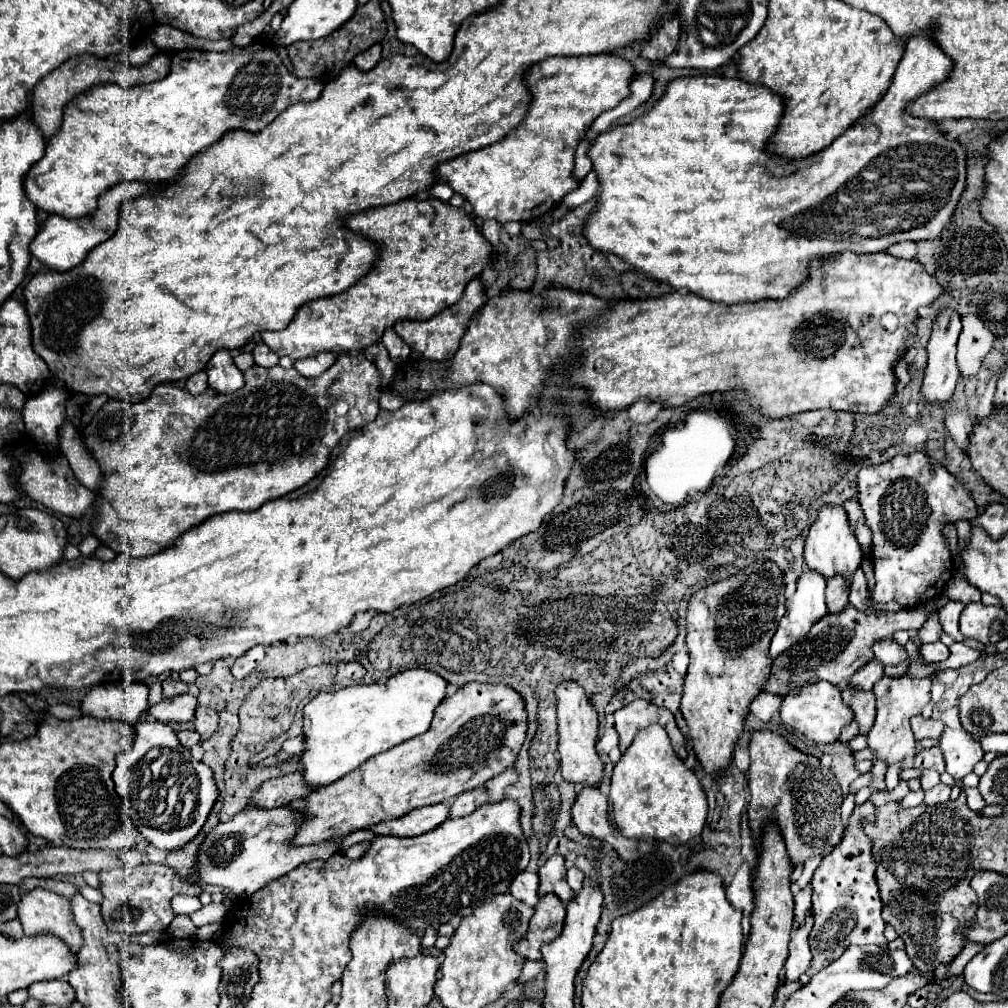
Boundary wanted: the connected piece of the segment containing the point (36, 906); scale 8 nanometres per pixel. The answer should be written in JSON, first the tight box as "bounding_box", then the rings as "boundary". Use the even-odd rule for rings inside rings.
{"bounding_box":[19,888,83,954],"boundary":[[[35,888],[21,896],[19,902],[19,920],[23,924],[25,936],[53,934],[61,938],[73,954],[83,946],[83,936],[79,926],[71,918],[71,908],[65,896]]]}

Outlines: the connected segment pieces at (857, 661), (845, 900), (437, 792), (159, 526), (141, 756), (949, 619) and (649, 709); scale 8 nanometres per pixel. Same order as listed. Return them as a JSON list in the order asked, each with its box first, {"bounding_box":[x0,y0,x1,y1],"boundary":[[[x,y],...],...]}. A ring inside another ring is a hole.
[{"bounding_box":[765,602,937,696],"boundary":[[[927,602],[925,606],[919,608],[903,608],[899,612],[883,612],[881,616],[875,614],[865,614],[859,612],[855,606],[847,606],[839,614],[827,614],[823,616],[807,634],[805,640],[797,642],[791,650],[783,652],[779,658],[773,660],[771,666],[771,676],[765,684],[765,692],[785,696],[789,690],[827,680],[831,684],[845,684],[855,670],[871,662],[873,656],[873,644],[879,638],[893,638],[897,630],[909,630],[909,628],[921,628],[931,614],[937,614],[935,602]]]},{"bounding_box":[799,802,887,984],"boundary":[[[865,802],[861,806],[855,806],[845,836],[839,846],[833,848],[831,854],[827,854],[819,868],[813,874],[811,886],[813,886],[813,930],[809,938],[809,946],[813,952],[813,960],[809,970],[799,978],[801,984],[807,984],[813,974],[817,974],[821,968],[825,968],[829,962],[839,958],[847,946],[851,944],[877,944],[881,948],[887,948],[887,938],[883,936],[885,920],[881,916],[883,904],[879,898],[879,888],[875,880],[875,858],[871,852],[871,838],[863,834],[859,828],[859,822],[865,818],[867,822],[875,822],[875,804]]]},{"bounding_box":[291,682,527,846],"boundary":[[[469,682],[435,708],[431,728],[423,736],[411,738],[391,750],[385,750],[383,754],[377,754],[375,758],[369,758],[367,762],[363,762],[363,766],[359,766],[359,770],[353,770],[351,774],[339,778],[339,782],[331,782],[323,788],[313,788],[305,798],[301,798],[303,806],[299,806],[297,812],[303,816],[303,822],[295,832],[291,846],[339,840],[351,832],[371,828],[373,824],[401,818],[415,808],[451,802],[457,794],[479,788],[487,780],[511,768],[525,740],[525,732],[527,714],[521,696],[513,688],[501,684]]]},{"bounding_box":[83,352,381,556],"boundary":[[[361,352],[357,354],[343,354],[337,358],[337,362],[323,372],[321,376],[315,378],[305,378],[301,376],[295,368],[281,368],[281,366],[273,366],[273,368],[261,368],[261,366],[253,366],[249,370],[243,372],[245,374],[245,386],[233,394],[217,394],[215,390],[207,388],[203,394],[199,396],[191,396],[187,390],[177,388],[173,384],[159,384],[153,388],[151,396],[139,404],[131,404],[127,400],[109,400],[99,414],[95,414],[95,418],[91,420],[91,424],[87,424],[83,428],[83,442],[89,448],[89,452],[93,454],[93,458],[99,462],[103,474],[105,474],[105,482],[101,486],[101,492],[95,500],[95,508],[99,512],[97,522],[93,524],[93,534],[103,542],[104,545],[113,548],[117,554],[127,554],[127,556],[153,556],[163,552],[163,548],[169,548],[175,544],[175,540],[179,536],[183,536],[187,530],[199,526],[201,522],[205,522],[207,518],[221,514],[221,512],[229,512],[229,510],[255,510],[259,506],[263,506],[269,500],[275,500],[279,496],[285,496],[301,486],[305,486],[309,480],[313,480],[315,476],[319,476],[331,458],[333,448],[339,444],[339,440],[343,438],[345,432],[349,430],[357,430],[367,426],[367,422],[373,422],[379,414],[379,394],[381,394],[381,384],[379,384],[379,374],[373,362],[369,362]],[[169,426],[171,432],[165,434],[163,428]]]},{"bounding_box":[113,722,217,850],"boundary":[[[141,722],[135,726],[135,742],[129,752],[117,756],[117,766],[113,772],[113,780],[117,784],[117,792],[127,798],[129,814],[135,822],[139,834],[143,834],[155,848],[161,850],[177,850],[187,844],[207,820],[215,800],[217,800],[217,786],[213,780],[213,772],[203,762],[193,762],[191,752],[183,748],[175,736],[175,732],[163,722]]]},{"bounding_box":[939,600,965,642],"boundary":[[[949,600],[949,602],[941,608],[941,612],[939,612],[939,622],[941,622],[941,626],[943,626],[943,632],[949,634],[955,642],[963,642],[963,640],[965,640],[963,634],[961,634],[961,630],[959,630],[959,614],[961,614],[963,608],[965,608],[965,604]]]},{"bounding_box":[615,700,687,760],"boundary":[[[633,700],[631,704],[615,712],[615,730],[619,734],[619,750],[625,752],[627,746],[631,746],[633,738],[651,724],[661,724],[667,730],[675,754],[681,760],[685,760],[687,756],[685,736],[677,728],[673,714],[667,708],[659,708],[647,700]]]}]

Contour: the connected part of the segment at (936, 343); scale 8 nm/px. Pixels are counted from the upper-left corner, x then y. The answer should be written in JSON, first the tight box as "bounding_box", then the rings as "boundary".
{"bounding_box":[921,310,961,404],"boundary":[[[945,310],[933,326],[931,332],[931,340],[927,344],[927,368],[925,368],[925,380],[921,386],[921,396],[927,404],[945,404],[953,392],[955,392],[955,384],[959,380],[959,370],[957,370],[957,362],[955,362],[955,346],[957,346],[957,338],[961,332],[961,316],[953,310]]]}

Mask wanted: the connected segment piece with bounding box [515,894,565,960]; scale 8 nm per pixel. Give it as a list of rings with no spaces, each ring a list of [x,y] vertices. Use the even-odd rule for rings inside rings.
[[[547,894],[535,906],[535,914],[531,918],[529,930],[521,942],[515,944],[515,950],[525,960],[541,960],[541,946],[555,940],[563,930],[565,908],[555,898],[555,894]]]

